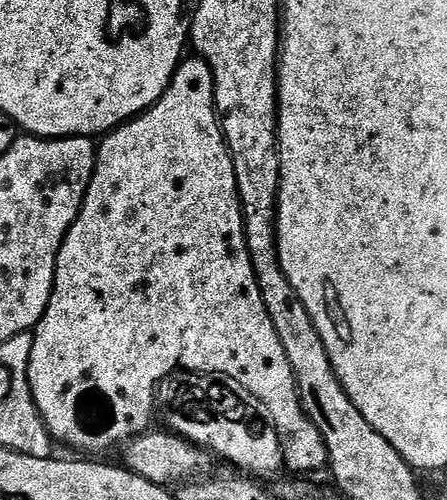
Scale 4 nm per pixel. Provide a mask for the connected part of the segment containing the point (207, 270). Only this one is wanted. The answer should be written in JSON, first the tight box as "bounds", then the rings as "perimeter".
{"bounds":[28,59,328,474],"perimeter":[[[181,59],[172,81],[168,83],[168,89],[152,107],[144,109],[128,123],[113,127],[112,131],[99,141],[96,149],[96,169],[84,195],[82,210],[70,226],[56,259],[50,302],[32,332],[33,349],[30,351],[28,376],[33,400],[41,422],[53,441],[61,440],[62,443],[77,448],[80,451],[77,453],[80,454],[96,454],[92,452],[108,452],[119,440],[127,442],[153,427],[152,412],[154,416],[158,408],[158,385],[172,373],[183,370],[211,374],[216,378],[231,380],[237,389],[243,390],[253,401],[262,405],[267,419],[271,420],[276,428],[280,452],[284,456],[284,468],[292,471],[289,473],[316,474],[312,472],[318,471],[320,467],[323,469],[328,463],[326,442],[322,434],[318,434],[318,426],[314,426],[314,422],[310,422],[304,412],[296,389],[296,379],[290,370],[290,362],[286,362],[286,350],[282,350],[282,342],[278,342],[274,322],[270,322],[270,314],[266,314],[266,306],[258,290],[254,266],[250,262],[244,237],[244,210],[240,206],[234,162],[228,152],[228,143],[224,140],[224,130],[220,126],[220,117],[216,110],[214,74],[205,60],[188,59]]]}

